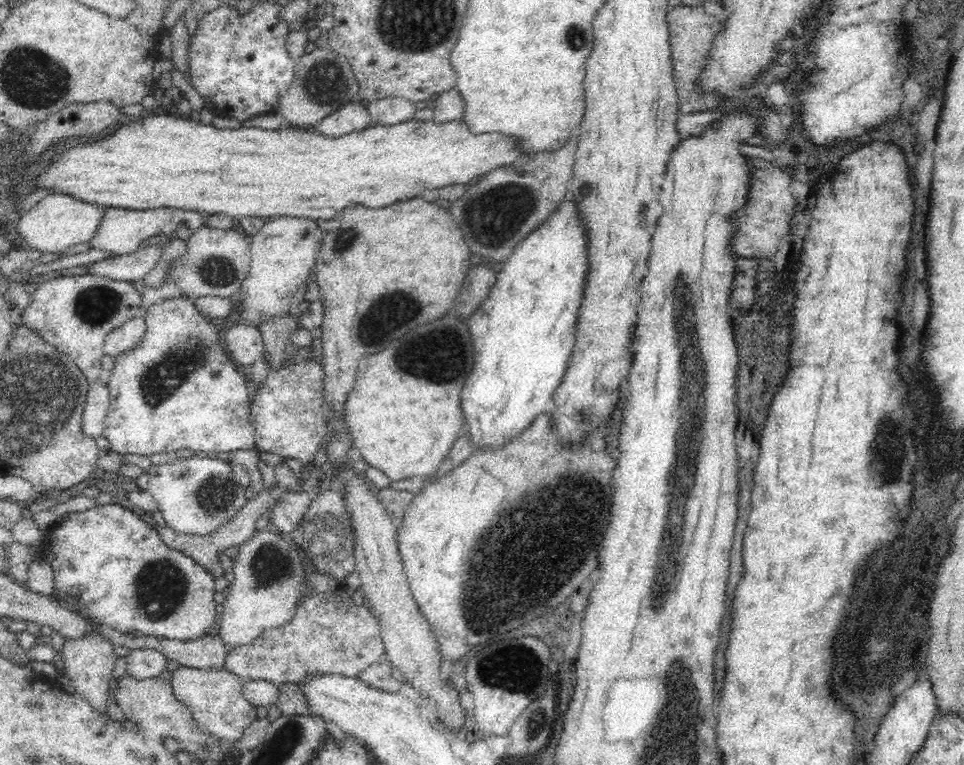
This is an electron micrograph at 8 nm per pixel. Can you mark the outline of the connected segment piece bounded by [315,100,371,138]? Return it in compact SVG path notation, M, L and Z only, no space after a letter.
M356 100L329 114L315 126L318 133L336 138L348 132L362 130L370 124L370 121L366 104Z

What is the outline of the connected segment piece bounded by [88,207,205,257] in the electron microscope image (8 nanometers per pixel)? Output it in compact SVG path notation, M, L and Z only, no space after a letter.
M105 208L101 225L97 233L88 242L91 248L107 252L109 256L119 257L132 254L144 248L141 244L144 240L155 236L176 238L175 231L180 226L186 226L188 230L195 231L204 226L204 220L198 211L185 211L171 208L157 208L152 210L127 210L123 208Z

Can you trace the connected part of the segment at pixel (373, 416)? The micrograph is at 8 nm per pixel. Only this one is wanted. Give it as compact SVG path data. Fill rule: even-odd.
M394 346L363 357L344 404L344 423L366 464L383 472L395 485L412 476L431 477L439 470L464 430L460 388L412 378L398 368Z

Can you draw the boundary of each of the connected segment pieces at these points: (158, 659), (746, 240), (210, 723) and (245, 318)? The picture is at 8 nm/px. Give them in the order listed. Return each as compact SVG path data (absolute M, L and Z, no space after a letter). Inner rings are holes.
M134 649L124 657L126 673L136 680L156 678L166 669L166 657L152 649Z
M744 156L750 171L750 184L748 184L748 200L744 208L740 206L730 214L732 223L732 238L730 248L732 254L742 258L772 259L778 250L782 236L788 234L788 218L794 210L794 198L790 196L790 176L782 172L777 163L766 161L758 157Z
M180 666L172 672L169 683L171 684L174 696L179 702L186 705L193 712L193 717L196 719L200 730L206 733L211 732L223 743L231 745L240 741L243 732L256 720L257 706L244 699L244 695L241 693L244 681L237 674L228 671L227 669L200 670L198 668Z
M270 218L251 239L251 266L238 292L240 305L236 306L234 324L252 325L258 331L266 319L288 315L292 297L301 284L313 277L317 254L324 231L308 218Z

